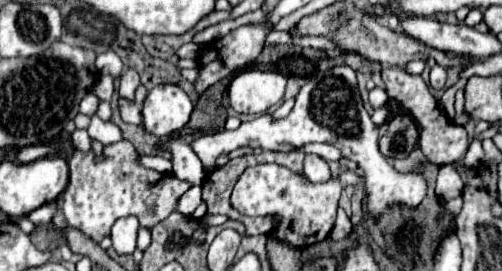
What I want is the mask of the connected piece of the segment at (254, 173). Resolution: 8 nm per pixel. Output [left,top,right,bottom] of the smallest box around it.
[231,163,337,247]

